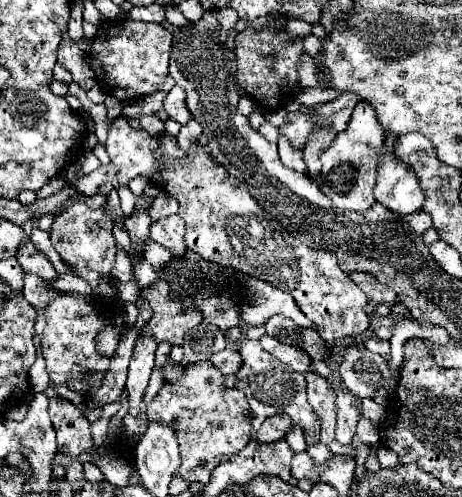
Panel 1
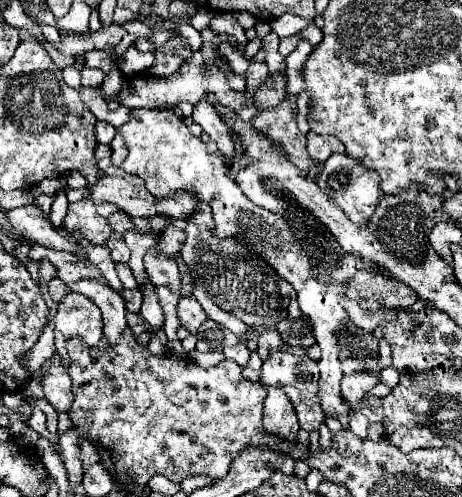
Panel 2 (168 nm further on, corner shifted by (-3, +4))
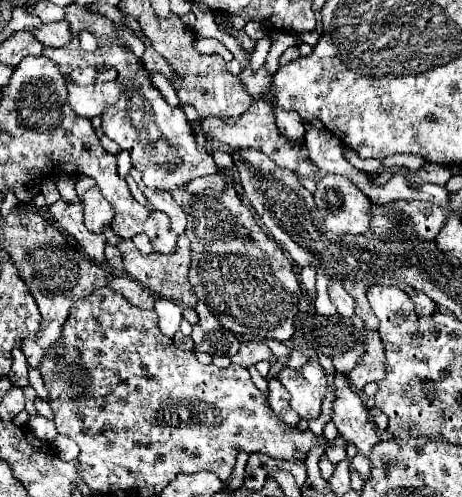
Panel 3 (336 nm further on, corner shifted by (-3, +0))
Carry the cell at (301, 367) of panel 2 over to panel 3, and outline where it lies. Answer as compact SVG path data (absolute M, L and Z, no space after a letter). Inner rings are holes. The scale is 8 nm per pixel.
M308 361L302 369L294 371L290 367L286 367L278 379L282 381L282 385L290 391L290 407L304 419L314 419L320 415L320 405L324 401L324 393L326 393L326 373L322 369L322 365L318 361Z

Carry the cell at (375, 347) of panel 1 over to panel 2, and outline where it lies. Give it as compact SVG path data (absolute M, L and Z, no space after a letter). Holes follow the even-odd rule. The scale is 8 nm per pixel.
M393 366L385 368L381 373L381 382L389 388L393 388L398 384L400 374Z

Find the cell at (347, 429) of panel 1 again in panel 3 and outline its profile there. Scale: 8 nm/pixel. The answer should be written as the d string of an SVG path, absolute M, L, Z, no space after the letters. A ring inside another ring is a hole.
M366 329L364 333L364 355L360 357L358 365L348 373L350 383L356 391L362 391L366 383L380 381L384 375L384 349L378 331Z

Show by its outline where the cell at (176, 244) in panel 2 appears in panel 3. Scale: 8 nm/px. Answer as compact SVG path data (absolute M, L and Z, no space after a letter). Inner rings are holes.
M180 235L178 239L178 251L172 253L172 255L156 255L156 253L150 253L150 255L140 255L138 249L134 247L134 243L130 239L120 239L118 241L118 249L120 249L120 255L122 255L122 261L124 261L124 269L130 273L132 279L136 279L138 283L144 283L148 289L152 289L154 293L158 293L160 297L164 299L172 299L172 301L178 301L186 307L196 307L198 299L194 295L194 291L190 289L190 283L188 283L188 273L186 273L186 267L188 267L188 257L190 257L190 241L186 235Z

